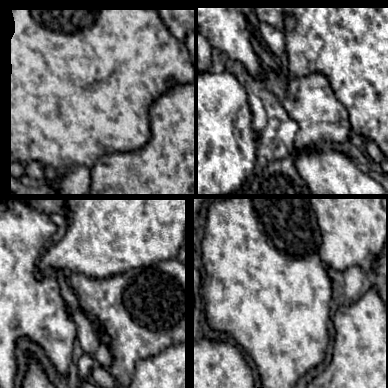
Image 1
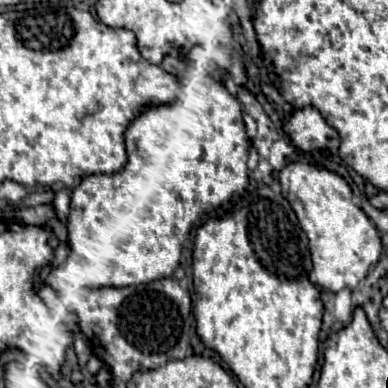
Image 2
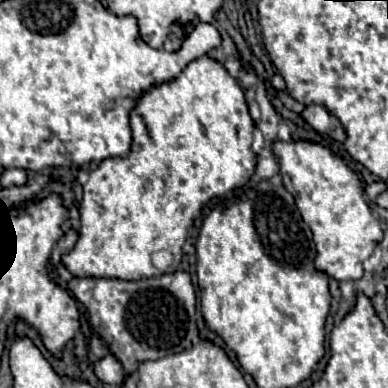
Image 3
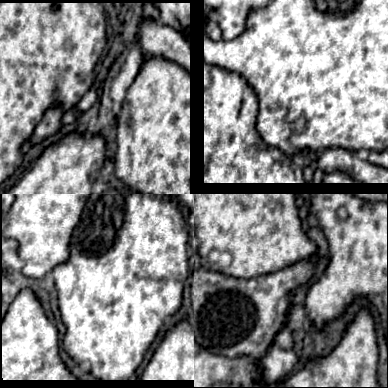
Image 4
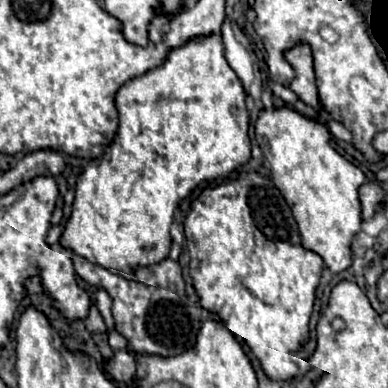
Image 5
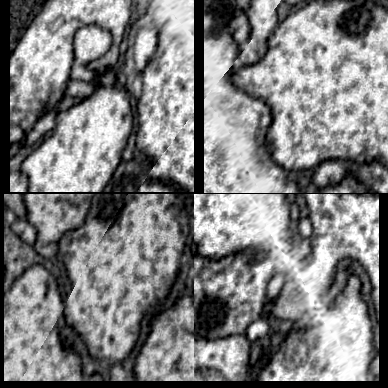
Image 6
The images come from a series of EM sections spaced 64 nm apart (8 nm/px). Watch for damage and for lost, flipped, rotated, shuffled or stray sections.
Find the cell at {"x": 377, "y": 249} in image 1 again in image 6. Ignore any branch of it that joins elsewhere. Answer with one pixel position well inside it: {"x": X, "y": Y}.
{"x": 67, "y": 174}

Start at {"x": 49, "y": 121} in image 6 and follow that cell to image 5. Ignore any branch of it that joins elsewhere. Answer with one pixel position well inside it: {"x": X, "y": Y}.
{"x": 338, "y": 131}

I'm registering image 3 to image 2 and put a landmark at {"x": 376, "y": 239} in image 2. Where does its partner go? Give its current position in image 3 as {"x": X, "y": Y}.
{"x": 380, "y": 232}

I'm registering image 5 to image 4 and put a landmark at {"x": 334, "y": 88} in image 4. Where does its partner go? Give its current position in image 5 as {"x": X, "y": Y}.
{"x": 40, "y": 97}

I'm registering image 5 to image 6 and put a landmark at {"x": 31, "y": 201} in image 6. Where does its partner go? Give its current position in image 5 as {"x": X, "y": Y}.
{"x": 351, "y": 216}

